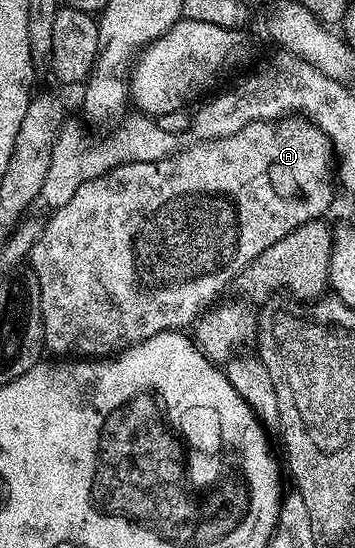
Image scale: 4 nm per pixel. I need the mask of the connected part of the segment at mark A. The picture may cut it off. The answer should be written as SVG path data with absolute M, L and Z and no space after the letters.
M294 114L286 116L276 122L268 120L260 120L259 122L251 122L247 126L243 126L243 130L239 130L234 136L223 136L215 138L214 140L199 140L190 143L190 148L178 150L172 156L156 160L155 162L131 162L130 164L119 164L110 169L109 172L103 173L99 178L91 178L91 182L83 182L83 186L79 186L79 190L75 190L75 194L71 194L71 202L67 202L67 206L59 206L52 209L53 216L48 221L44 221L39 238L35 242L29 255L27 257L28 267L31 269L34 276L37 278L37 285L39 286L39 302L41 303L41 321L43 322L43 330L45 331L45 348L48 349L54 357L57 358L108 358L122 352L124 348L135 346L139 342L143 342L147 338L151 338L160 332L176 332L178 330L185 330L202 315L203 309L227 284L232 285L240 276L241 272L247 267L255 258L259 258L259 254L263 254L263 250L267 250L267 246L275 246L275 242L279 242L279 238L283 238L287 234L291 234L299 226L303 226L303 222L311 222L312 220L322 219L326 214L325 211L329 208L329 203L333 200L333 184L331 179L331 141L326 138L320 130L315 127L309 120L302 118L300 115Z

